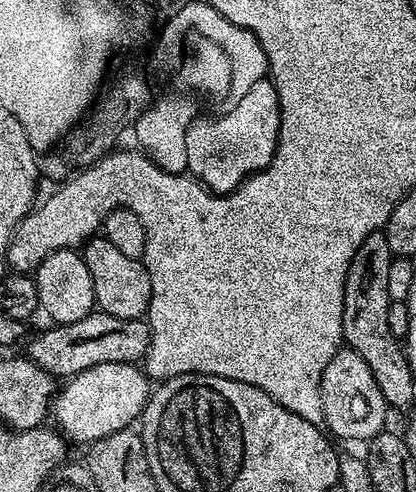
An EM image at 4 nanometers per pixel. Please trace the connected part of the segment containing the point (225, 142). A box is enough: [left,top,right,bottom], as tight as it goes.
[186,78,279,195]

